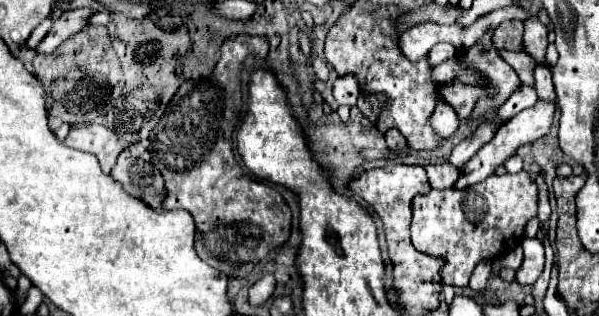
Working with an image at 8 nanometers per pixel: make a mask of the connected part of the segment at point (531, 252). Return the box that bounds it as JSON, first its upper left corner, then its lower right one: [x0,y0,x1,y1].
[516,239,544,285]

